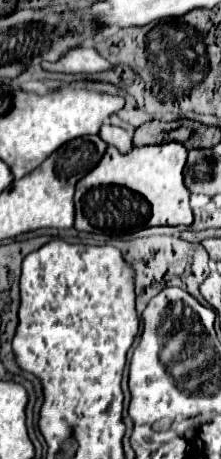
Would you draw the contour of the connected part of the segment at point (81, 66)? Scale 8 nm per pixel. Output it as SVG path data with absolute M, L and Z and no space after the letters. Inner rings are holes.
M75 48L69 50L61 60L57 62L45 62L45 70L49 72L65 72L65 74L95 74L113 70L113 64L109 64L95 48Z

